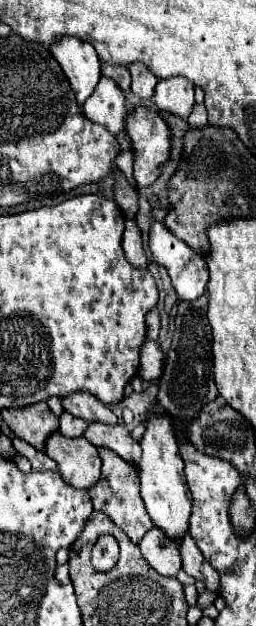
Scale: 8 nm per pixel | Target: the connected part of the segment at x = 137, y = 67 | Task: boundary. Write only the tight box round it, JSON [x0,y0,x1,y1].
[128,63,158,99]

